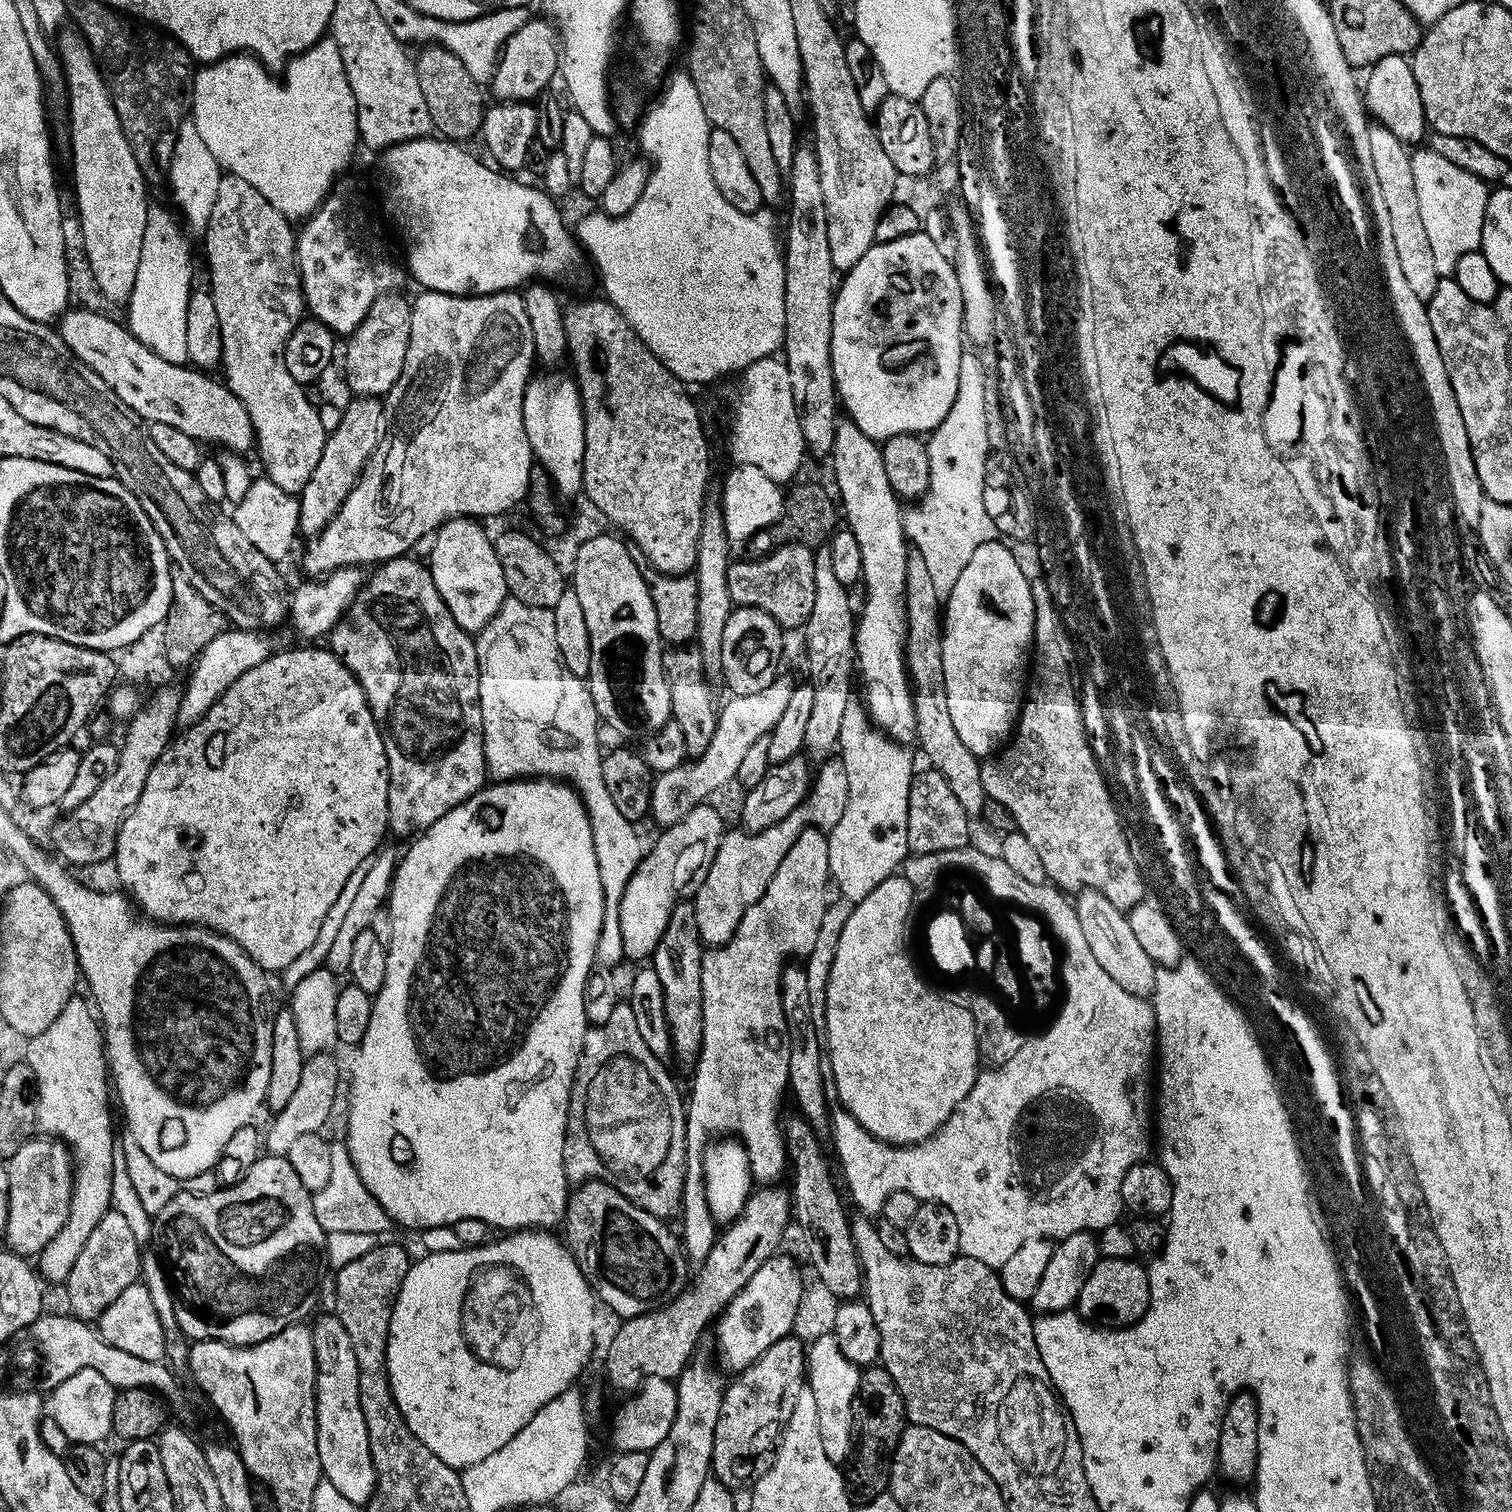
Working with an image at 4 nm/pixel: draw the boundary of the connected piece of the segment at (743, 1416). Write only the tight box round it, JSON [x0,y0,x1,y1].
[711,1334,806,1490]

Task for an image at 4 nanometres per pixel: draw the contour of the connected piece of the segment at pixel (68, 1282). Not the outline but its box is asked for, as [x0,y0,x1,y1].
[64,1210,142,1321]

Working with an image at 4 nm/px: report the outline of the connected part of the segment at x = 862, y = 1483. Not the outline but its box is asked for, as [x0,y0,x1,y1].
[846,1366,906,1501]

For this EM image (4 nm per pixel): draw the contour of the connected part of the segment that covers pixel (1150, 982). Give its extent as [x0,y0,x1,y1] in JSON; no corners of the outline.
[1075,888,1157,994]

